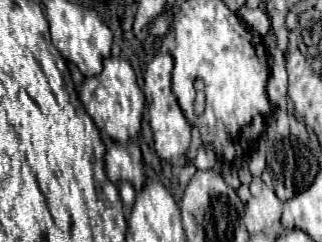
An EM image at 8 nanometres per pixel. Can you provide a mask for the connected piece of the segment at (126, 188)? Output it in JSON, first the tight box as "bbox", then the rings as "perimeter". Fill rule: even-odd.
{"bbox":[119,181,135,213],"perimeter":[[[123,181],[123,183],[119,185],[119,193],[121,193],[121,199],[123,199],[123,210],[125,213],[129,213],[131,207],[133,207],[133,199],[135,199],[135,189],[133,189],[133,185],[127,183],[127,181]]]}

